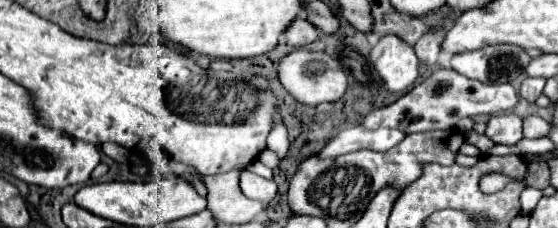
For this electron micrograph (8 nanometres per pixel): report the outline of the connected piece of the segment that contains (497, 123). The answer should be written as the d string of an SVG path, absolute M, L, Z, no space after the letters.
M516 114L492 116L486 126L486 136L496 144L512 146L522 138L522 118Z

